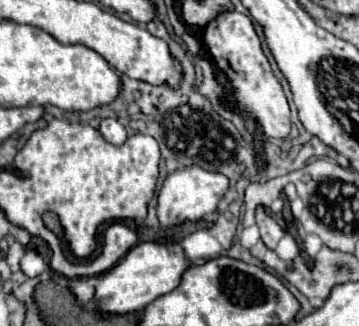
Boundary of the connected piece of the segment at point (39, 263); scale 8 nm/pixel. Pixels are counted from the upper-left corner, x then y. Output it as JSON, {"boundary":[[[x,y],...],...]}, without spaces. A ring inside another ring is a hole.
{"boundary":[[[29,251],[29,253],[25,253],[25,257],[23,257],[23,261],[21,261],[21,269],[23,269],[23,273],[27,275],[27,277],[37,277],[37,275],[41,275],[43,271],[45,271],[45,261],[43,261],[43,257],[39,255],[39,253],[35,253],[35,251]]]}

